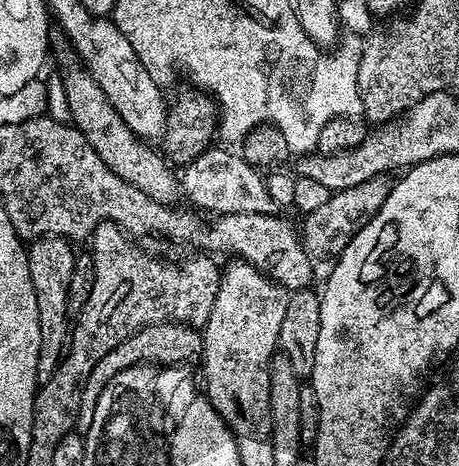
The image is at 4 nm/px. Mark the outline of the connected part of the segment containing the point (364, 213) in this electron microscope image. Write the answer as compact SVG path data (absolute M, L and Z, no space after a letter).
M379 174L351 188L343 188L331 194L325 205L306 212L304 219L307 220L304 221L303 227L301 226L301 238L303 247L312 260L327 258L330 260L344 251L351 238L381 209L385 197L393 186L392 180L389 181L387 178L386 174Z

